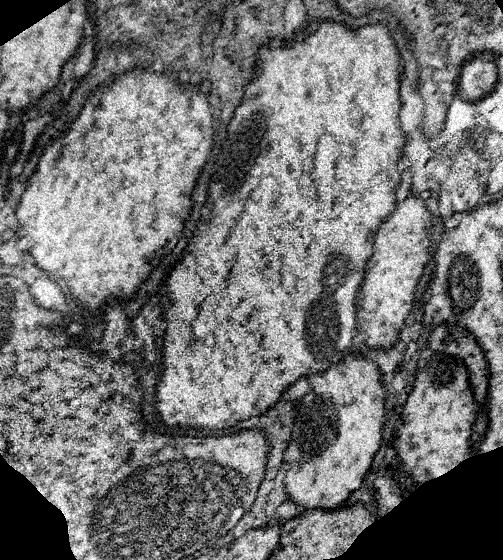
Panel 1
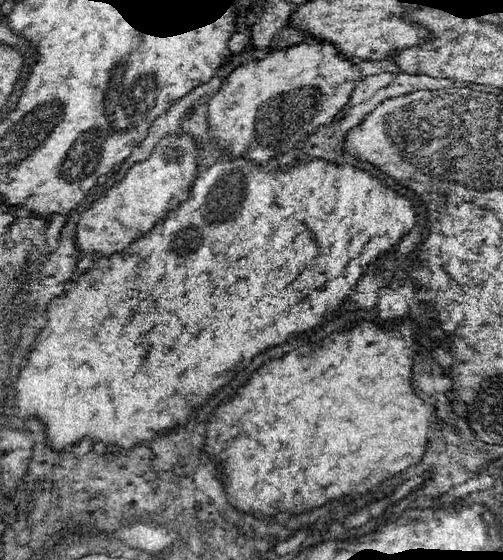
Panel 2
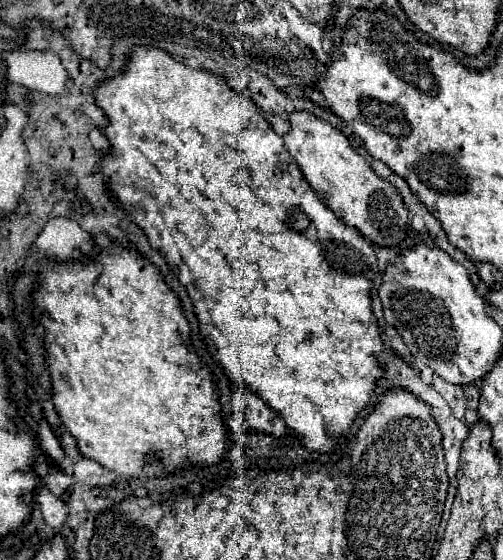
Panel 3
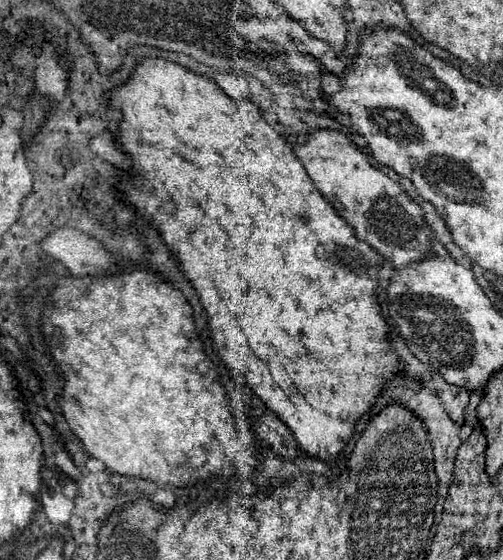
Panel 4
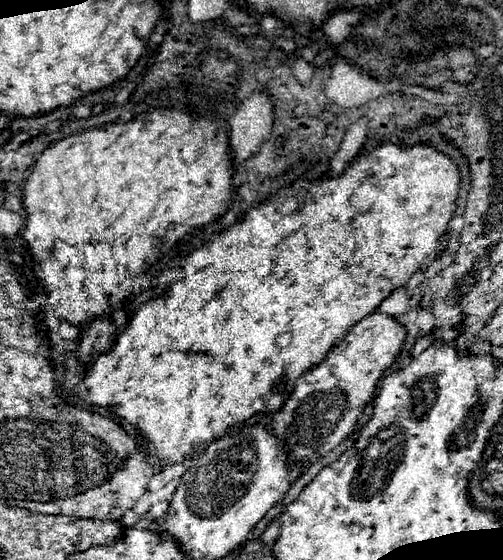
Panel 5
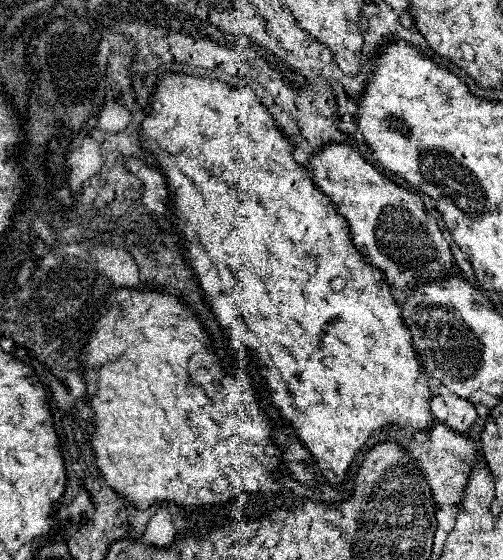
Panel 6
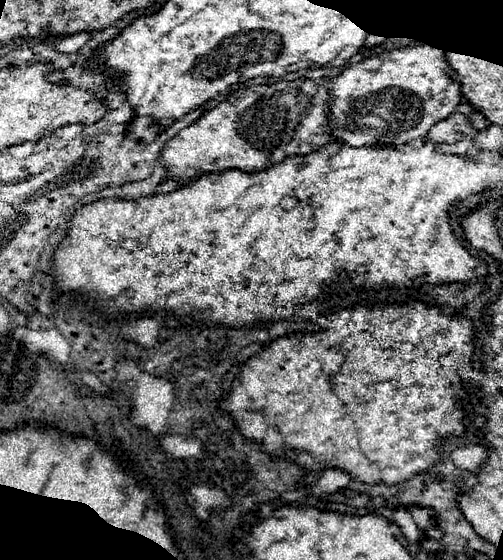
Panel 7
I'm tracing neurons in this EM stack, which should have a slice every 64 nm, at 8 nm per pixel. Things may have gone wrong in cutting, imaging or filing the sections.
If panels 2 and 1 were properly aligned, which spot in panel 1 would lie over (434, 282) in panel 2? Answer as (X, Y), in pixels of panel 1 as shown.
(96, 384)

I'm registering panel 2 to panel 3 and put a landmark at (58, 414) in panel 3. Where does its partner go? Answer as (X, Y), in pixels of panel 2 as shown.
(386, 475)

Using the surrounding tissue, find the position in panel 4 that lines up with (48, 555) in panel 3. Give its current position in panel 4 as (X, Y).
(49, 545)

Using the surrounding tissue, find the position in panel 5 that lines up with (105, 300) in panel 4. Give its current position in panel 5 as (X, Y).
(212, 137)

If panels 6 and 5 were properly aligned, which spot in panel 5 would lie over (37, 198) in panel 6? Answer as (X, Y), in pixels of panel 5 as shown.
(299, 56)

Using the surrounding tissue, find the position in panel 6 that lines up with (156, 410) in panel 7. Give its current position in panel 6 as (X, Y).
(97, 236)

